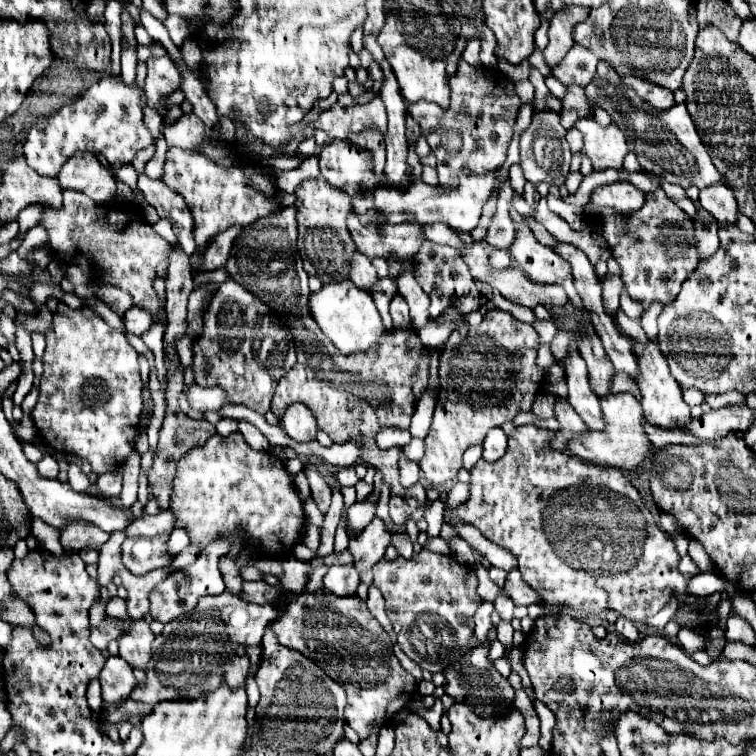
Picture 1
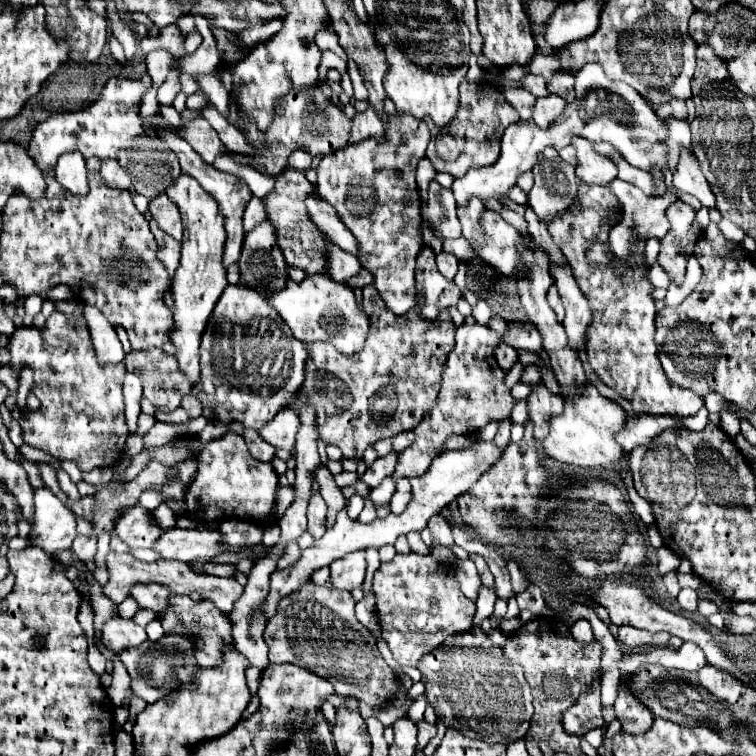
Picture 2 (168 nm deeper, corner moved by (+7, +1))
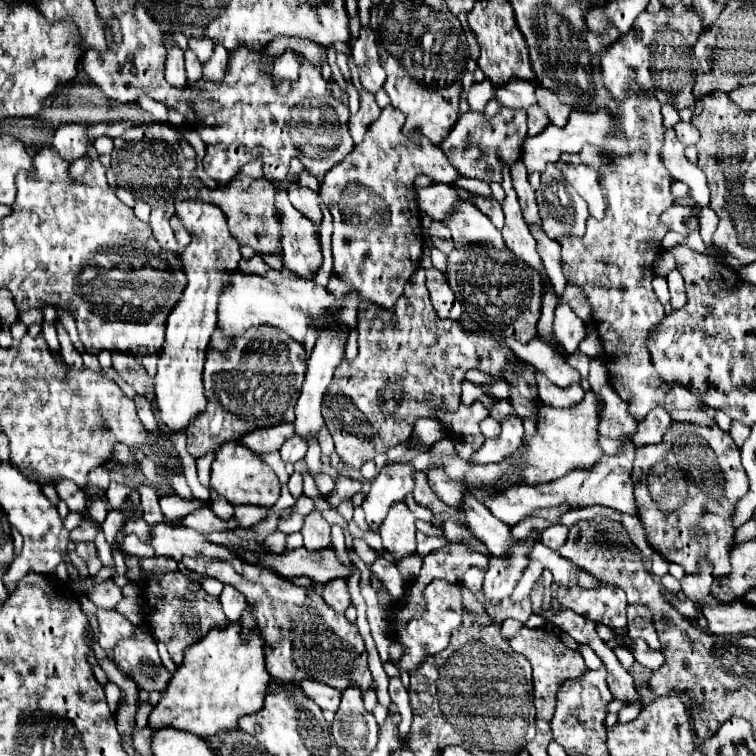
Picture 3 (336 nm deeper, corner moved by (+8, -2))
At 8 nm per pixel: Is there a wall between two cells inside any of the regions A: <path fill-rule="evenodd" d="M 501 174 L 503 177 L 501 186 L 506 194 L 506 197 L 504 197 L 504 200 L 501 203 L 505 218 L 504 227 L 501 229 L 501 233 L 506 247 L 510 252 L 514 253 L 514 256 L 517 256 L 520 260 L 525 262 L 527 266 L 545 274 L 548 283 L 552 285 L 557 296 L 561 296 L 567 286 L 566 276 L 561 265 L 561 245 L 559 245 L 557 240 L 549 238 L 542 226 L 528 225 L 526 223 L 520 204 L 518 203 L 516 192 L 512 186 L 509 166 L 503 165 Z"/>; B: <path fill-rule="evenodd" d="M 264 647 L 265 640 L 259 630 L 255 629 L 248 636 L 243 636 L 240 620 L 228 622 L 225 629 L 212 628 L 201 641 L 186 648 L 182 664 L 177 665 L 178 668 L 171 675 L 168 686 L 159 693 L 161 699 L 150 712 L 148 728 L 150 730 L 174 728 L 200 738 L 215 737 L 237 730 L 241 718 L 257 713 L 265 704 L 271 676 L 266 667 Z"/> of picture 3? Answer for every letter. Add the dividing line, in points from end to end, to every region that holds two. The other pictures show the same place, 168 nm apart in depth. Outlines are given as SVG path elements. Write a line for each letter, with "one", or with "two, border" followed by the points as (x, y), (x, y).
A: two, border (529, 225), (528, 230), (535, 241), (536, 252), (543, 264), (545, 273)
B: one

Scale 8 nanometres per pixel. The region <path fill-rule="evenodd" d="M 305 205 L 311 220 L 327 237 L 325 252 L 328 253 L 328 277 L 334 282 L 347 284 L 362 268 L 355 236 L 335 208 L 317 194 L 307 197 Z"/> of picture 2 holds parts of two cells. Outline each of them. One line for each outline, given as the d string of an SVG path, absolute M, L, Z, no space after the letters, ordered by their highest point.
M314 194L307 197L305 205L311 220L325 233L330 242L341 248L341 250L358 256L359 247L355 236L353 236L349 227L345 226L338 212L331 204Z
M326 239L325 252L328 253L328 277L334 282L347 284L353 276L357 276L361 270L358 256L341 250L334 243Z

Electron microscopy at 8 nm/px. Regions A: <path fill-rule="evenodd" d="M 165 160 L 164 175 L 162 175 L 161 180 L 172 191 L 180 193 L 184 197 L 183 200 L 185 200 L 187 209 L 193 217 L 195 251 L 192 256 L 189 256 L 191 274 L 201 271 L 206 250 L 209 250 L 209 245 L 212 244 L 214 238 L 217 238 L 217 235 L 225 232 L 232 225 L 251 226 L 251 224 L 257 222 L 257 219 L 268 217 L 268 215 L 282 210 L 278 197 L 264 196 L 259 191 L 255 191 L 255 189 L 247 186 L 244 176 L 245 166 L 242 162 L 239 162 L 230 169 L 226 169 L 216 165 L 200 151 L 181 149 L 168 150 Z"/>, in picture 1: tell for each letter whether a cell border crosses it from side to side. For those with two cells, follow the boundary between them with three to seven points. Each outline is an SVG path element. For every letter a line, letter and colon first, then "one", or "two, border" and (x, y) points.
A: one

